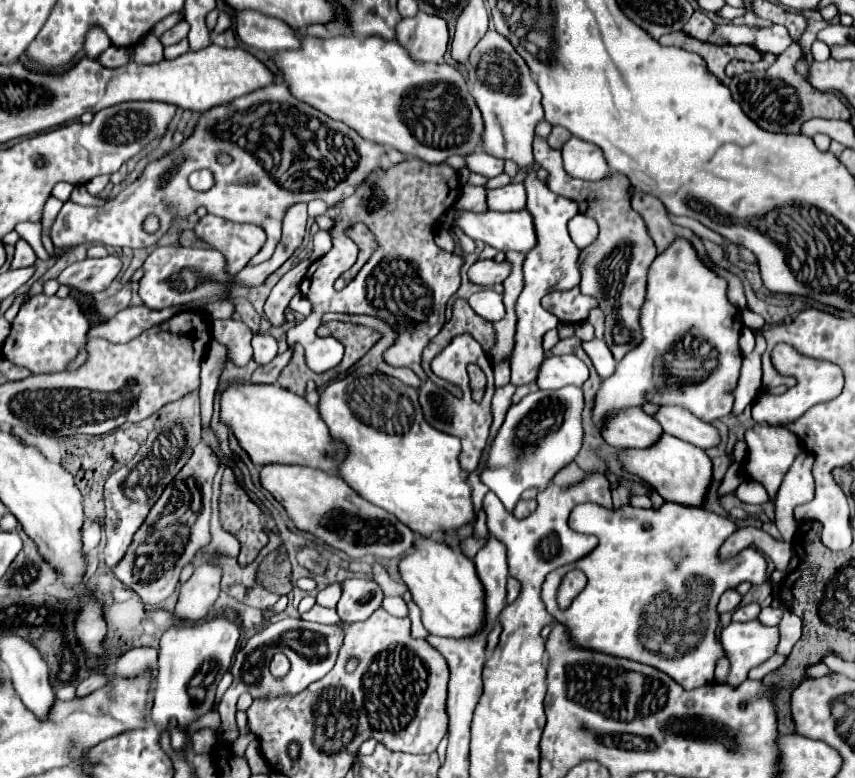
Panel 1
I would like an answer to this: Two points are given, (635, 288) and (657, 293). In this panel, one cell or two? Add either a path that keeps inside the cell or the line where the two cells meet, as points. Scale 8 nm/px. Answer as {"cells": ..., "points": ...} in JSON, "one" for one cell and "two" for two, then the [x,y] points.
{"cells":"two","points":[[617,362],[622,361],[632,349],[635,349],[643,341],[640,313],[647,293],[648,271],[657,255]]}

